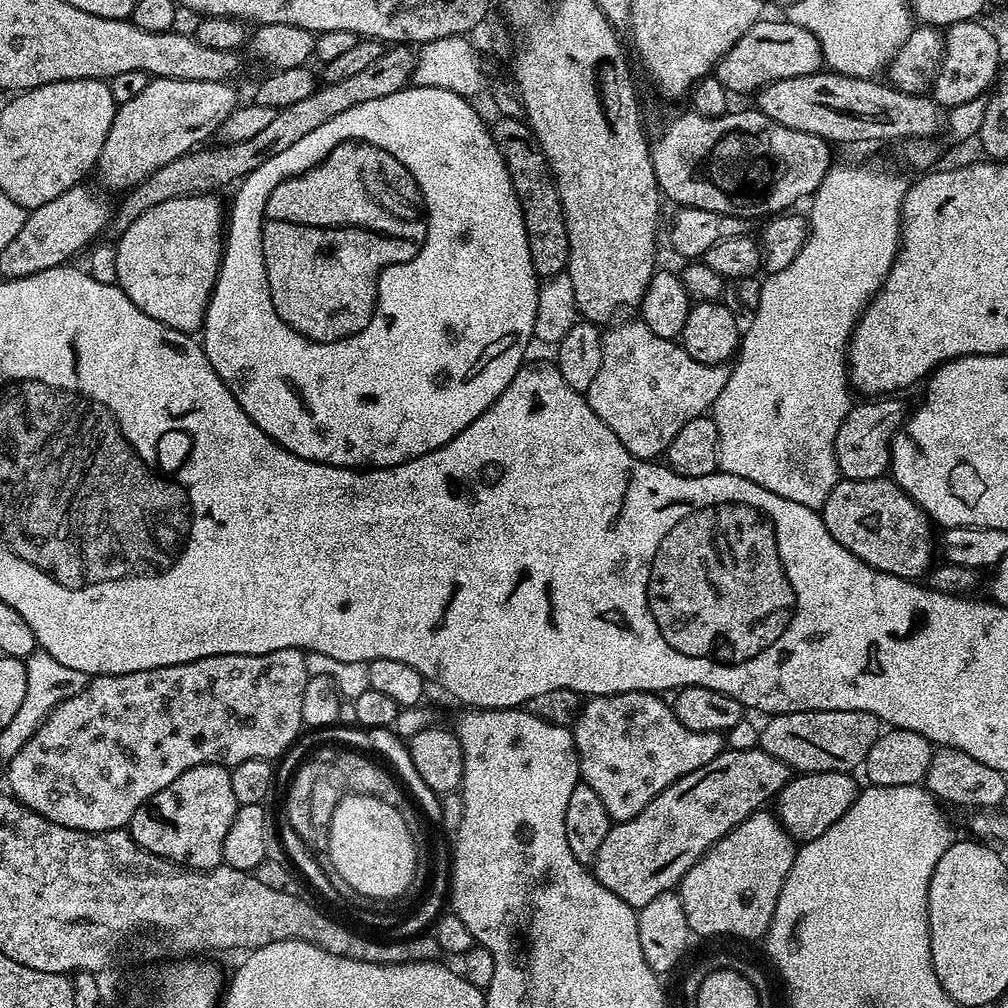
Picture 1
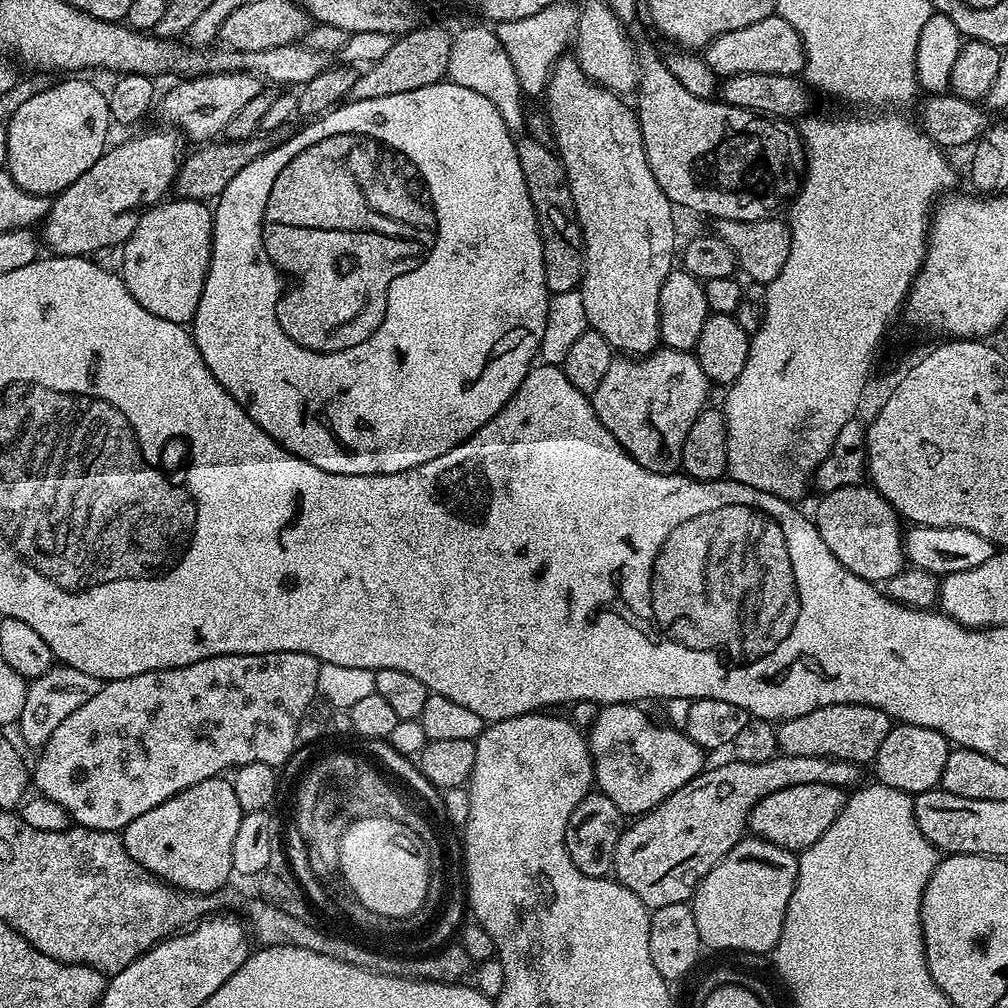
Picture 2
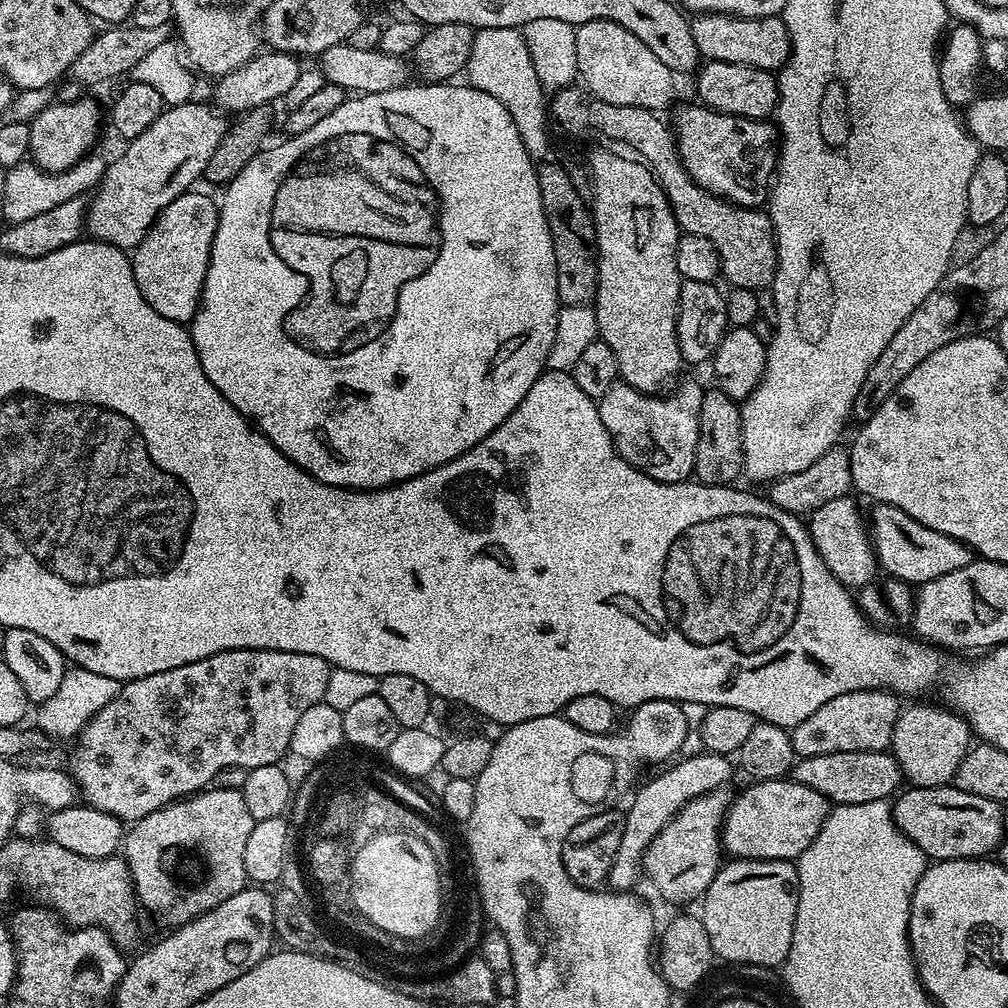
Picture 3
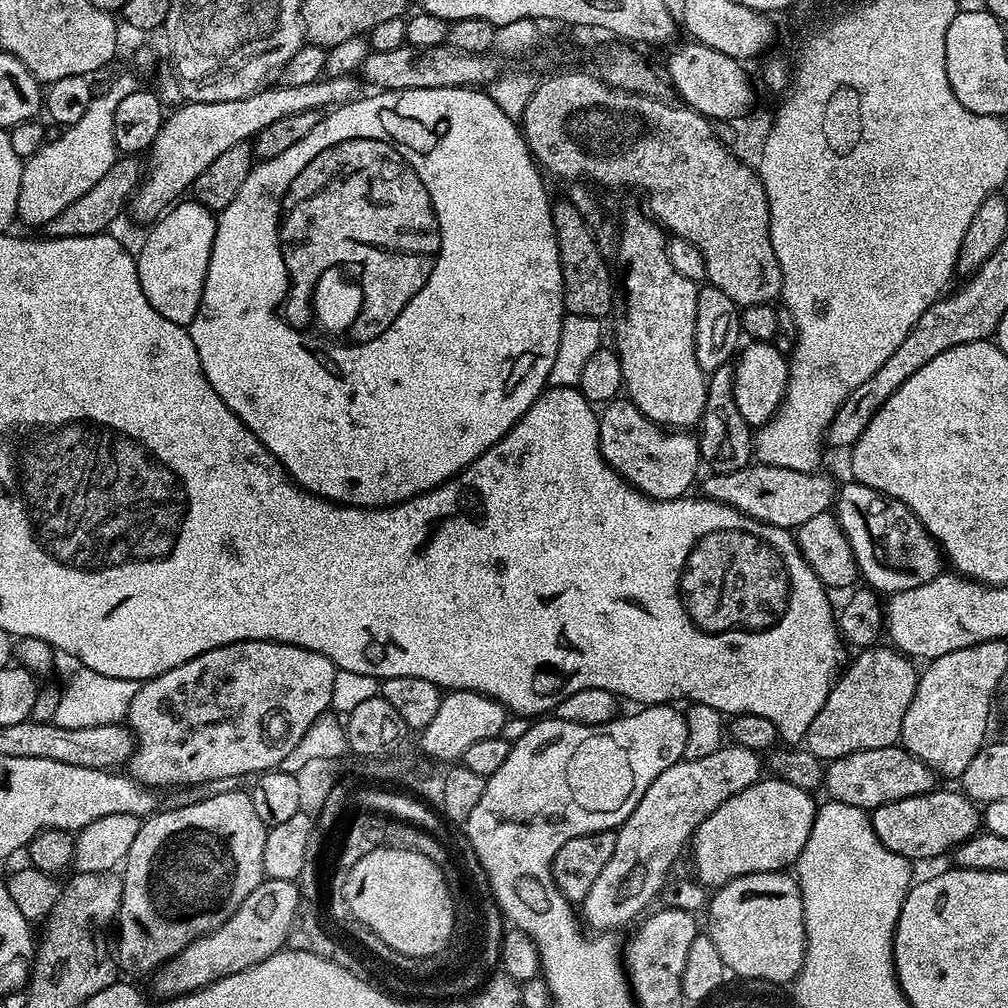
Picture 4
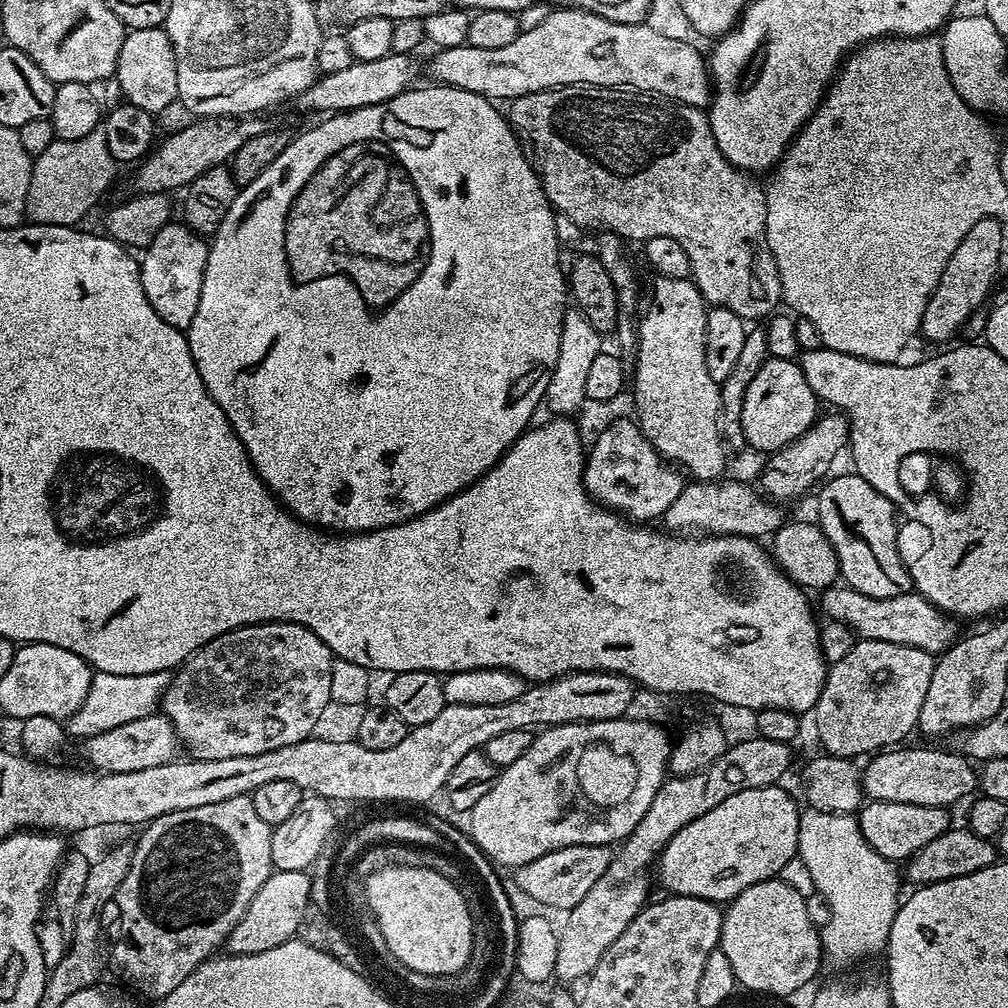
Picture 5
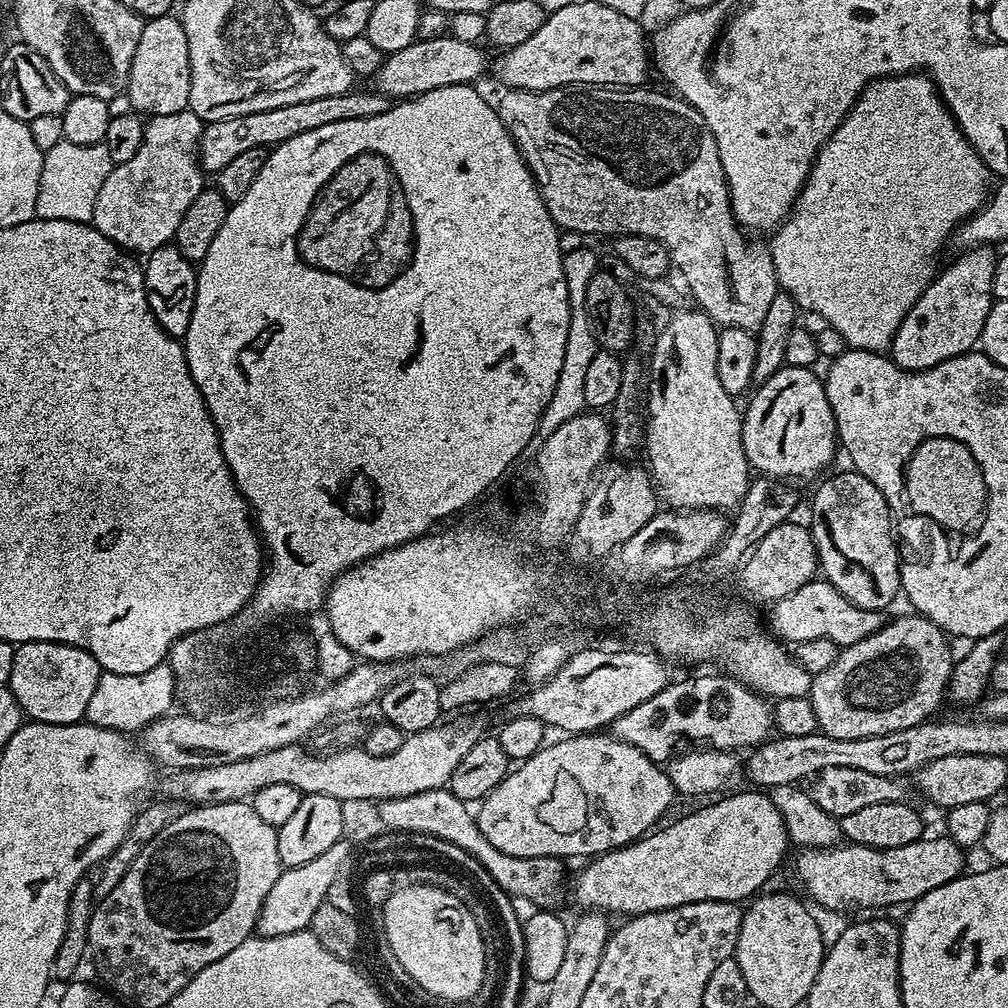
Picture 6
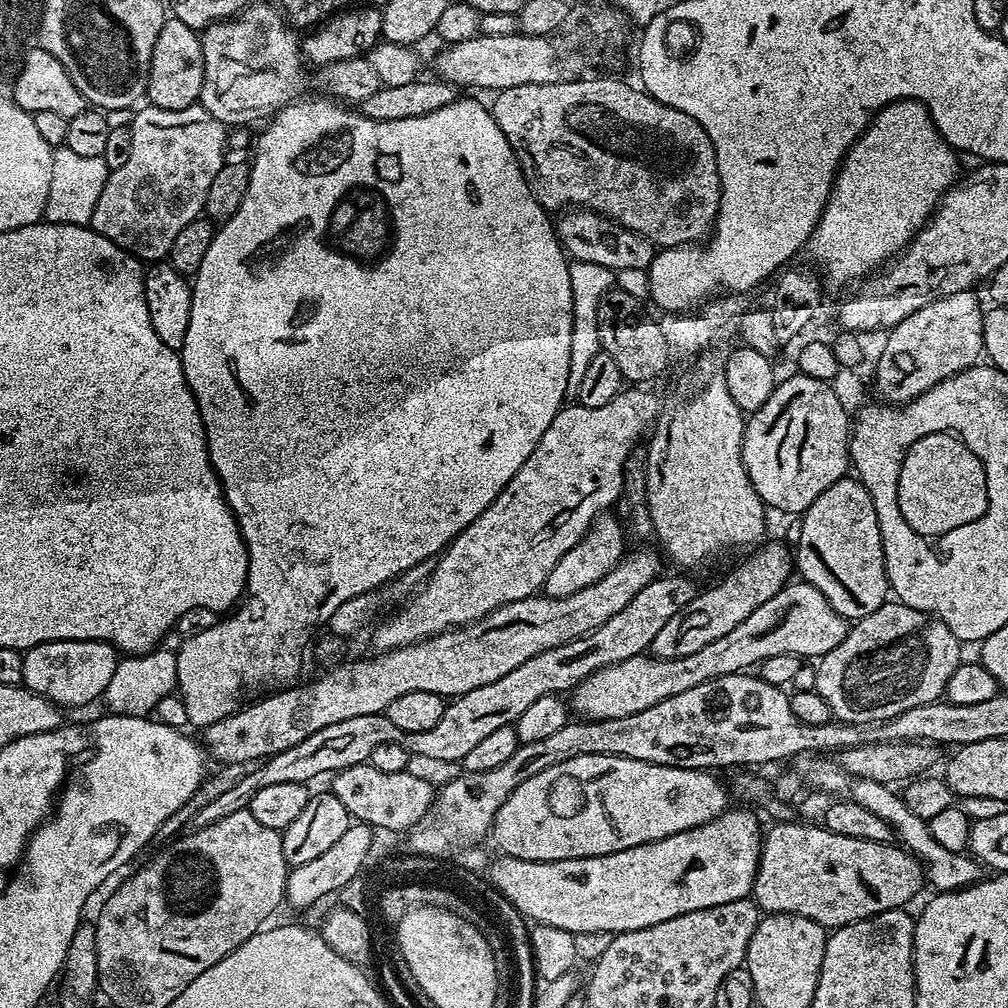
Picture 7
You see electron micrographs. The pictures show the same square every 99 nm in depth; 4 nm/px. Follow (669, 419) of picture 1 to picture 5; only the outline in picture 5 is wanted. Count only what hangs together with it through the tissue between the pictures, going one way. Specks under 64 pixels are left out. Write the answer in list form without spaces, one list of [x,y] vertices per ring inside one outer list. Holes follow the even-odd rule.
[[[632,418],[606,425],[586,452],[584,489],[601,508],[632,522],[659,521],[664,512],[670,510],[674,498],[682,494],[685,483],[685,477],[658,450],[654,450],[639,423]]]

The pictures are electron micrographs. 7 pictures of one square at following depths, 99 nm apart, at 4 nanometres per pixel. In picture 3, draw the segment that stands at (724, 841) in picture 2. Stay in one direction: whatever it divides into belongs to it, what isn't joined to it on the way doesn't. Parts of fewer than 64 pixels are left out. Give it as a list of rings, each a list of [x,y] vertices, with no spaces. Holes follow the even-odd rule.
[[[850,750],[838,754],[801,756],[792,765],[790,776],[802,786],[818,790],[818,794],[822,794],[833,805],[888,800],[897,795],[902,784],[898,762],[888,750]],[[727,787],[694,798],[650,842],[642,857],[642,872],[672,904],[699,901],[722,867],[722,833],[724,819],[734,799]]]

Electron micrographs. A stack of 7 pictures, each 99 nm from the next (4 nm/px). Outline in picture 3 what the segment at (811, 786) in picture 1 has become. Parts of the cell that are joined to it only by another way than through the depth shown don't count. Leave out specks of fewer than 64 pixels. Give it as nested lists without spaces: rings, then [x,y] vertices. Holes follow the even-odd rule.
[[[791,778],[757,780],[748,785],[728,808],[723,851],[738,860],[799,860],[806,846],[818,838],[818,830],[822,830],[822,822],[826,822],[830,811],[829,800],[818,790],[810,790],[810,786],[802,786]]]

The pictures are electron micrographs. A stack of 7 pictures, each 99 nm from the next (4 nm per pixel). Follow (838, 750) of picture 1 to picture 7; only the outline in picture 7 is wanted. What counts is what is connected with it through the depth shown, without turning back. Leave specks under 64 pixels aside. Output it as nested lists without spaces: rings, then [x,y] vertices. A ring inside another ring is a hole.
[[[886,602],[878,610],[874,610],[874,614],[855,621],[849,627],[846,638],[842,638],[842,642],[838,642],[838,646],[834,646],[834,650],[830,650],[824,656],[819,657],[818,663],[815,665],[816,686],[814,690],[818,694],[822,694],[822,698],[826,698],[826,706],[830,706],[833,717],[839,723],[879,724],[882,720],[889,720],[898,714],[902,714],[902,710],[914,710],[914,706],[926,706],[930,702],[940,700],[944,696],[946,682],[950,682],[950,674],[954,674],[954,670],[962,662],[960,648],[962,648],[961,640],[950,630],[950,626],[942,623],[937,616],[931,616],[929,612],[923,612],[922,610],[914,610],[910,606],[899,602]]]

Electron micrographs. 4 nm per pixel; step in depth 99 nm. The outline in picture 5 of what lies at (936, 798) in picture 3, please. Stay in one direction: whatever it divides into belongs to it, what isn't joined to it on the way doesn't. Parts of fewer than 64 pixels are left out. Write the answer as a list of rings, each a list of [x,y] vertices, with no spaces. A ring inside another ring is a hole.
[[[868,800],[859,809],[856,821],[862,830],[862,838],[882,858],[893,862],[907,862],[912,859],[926,842],[934,842],[944,832],[948,831],[948,808],[938,806],[914,806],[906,802],[882,802],[881,800]],[[901,860],[901,861],[900,861]]]

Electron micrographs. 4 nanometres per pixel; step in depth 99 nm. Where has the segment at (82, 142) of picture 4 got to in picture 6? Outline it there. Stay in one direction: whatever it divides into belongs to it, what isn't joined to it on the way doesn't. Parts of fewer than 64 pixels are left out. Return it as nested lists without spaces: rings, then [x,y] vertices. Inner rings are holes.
[[[66,139],[44,153],[42,178],[38,182],[36,199],[37,220],[61,220],[86,224],[94,214],[94,202],[98,202],[98,190],[113,170],[110,150],[103,142],[94,145],[75,145]]]

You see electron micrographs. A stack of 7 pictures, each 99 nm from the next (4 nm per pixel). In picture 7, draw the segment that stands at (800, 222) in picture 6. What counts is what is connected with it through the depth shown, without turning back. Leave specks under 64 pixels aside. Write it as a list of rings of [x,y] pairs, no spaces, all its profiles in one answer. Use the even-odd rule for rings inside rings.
[[[899,100],[871,117],[863,134],[840,161],[828,205],[808,238],[806,253],[820,267],[819,275],[832,284],[855,285],[899,256],[927,224],[945,192],[957,183],[956,159],[956,149],[945,142],[926,106],[918,100]]]

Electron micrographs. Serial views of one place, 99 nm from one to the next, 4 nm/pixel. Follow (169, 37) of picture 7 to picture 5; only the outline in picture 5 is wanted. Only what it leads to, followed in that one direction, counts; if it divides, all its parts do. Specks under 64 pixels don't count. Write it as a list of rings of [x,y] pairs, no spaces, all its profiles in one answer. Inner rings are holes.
[[[163,27],[129,29],[122,44],[116,63],[115,81],[118,82],[127,103],[138,106],[154,115],[174,104],[177,94],[177,59],[174,58],[173,44]]]

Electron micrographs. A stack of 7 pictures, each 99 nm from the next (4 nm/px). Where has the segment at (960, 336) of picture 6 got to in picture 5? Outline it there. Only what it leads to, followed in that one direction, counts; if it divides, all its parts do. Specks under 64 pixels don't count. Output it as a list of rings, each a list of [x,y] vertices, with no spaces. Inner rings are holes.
[[[995,216],[982,218],[966,233],[966,238],[954,250],[950,262],[946,262],[946,270],[942,270],[942,278],[938,278],[938,286],[934,286],[934,294],[926,302],[926,310],[922,314],[919,335],[928,340],[944,340],[956,327],[977,315],[992,283],[996,280],[996,271],[1000,268],[1000,259],[1004,256],[1004,228]]]

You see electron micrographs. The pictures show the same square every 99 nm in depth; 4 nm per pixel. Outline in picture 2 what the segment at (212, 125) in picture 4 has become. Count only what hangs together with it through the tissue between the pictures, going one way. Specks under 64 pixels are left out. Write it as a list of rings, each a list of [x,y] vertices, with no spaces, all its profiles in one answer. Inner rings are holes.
[[[167,130],[168,132],[148,132],[145,136],[136,136],[133,140],[124,140],[121,144],[113,143],[111,147],[105,151],[103,156],[98,158],[98,162],[94,162],[94,166],[90,166],[90,170],[86,170],[86,174],[82,174],[82,178],[78,178],[78,182],[66,189],[66,191],[59,193],[51,201],[48,209],[48,215],[42,221],[42,244],[45,249],[53,256],[87,256],[91,257],[92,252],[100,252],[103,248],[119,249],[128,239],[130,234],[134,234],[134,226],[138,226],[140,221],[140,213],[151,208],[153,204],[161,203],[169,195],[170,189],[175,185],[176,175],[180,172],[180,165],[184,163],[186,157],[186,150],[184,144],[186,140],[179,131]]]

